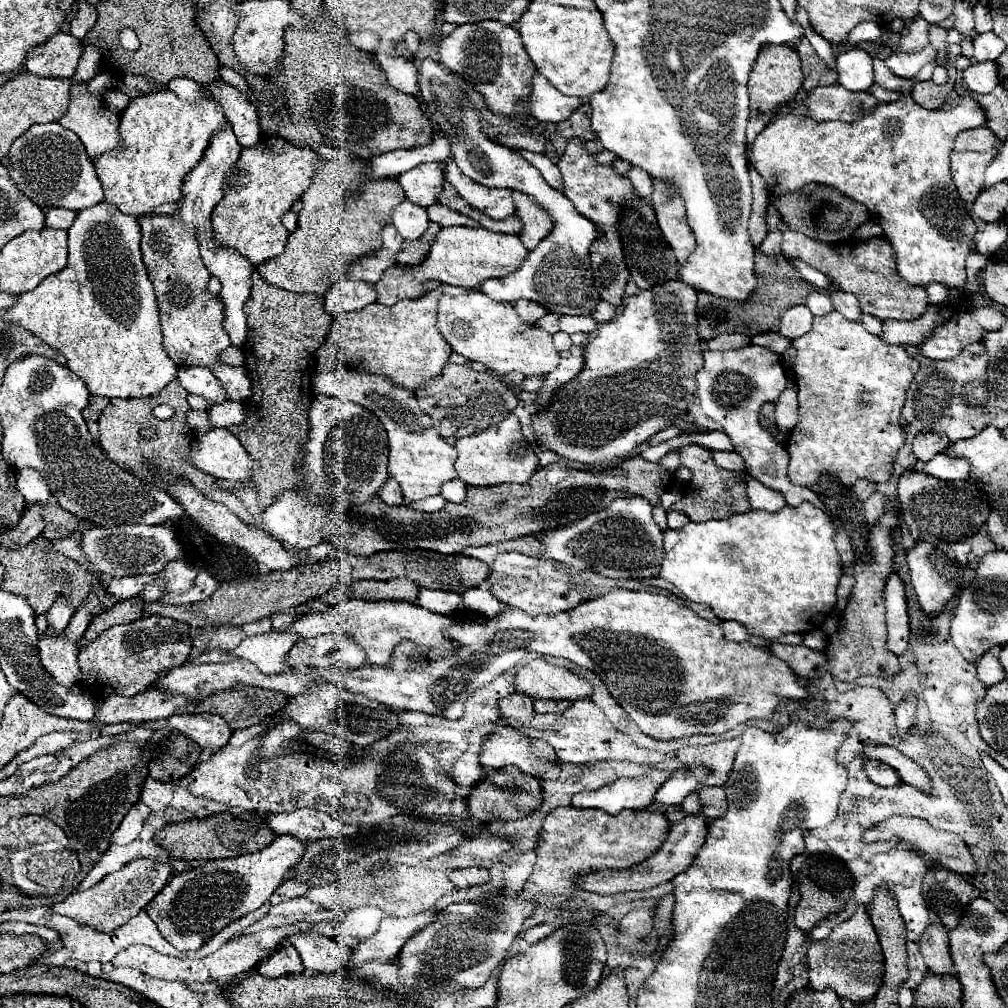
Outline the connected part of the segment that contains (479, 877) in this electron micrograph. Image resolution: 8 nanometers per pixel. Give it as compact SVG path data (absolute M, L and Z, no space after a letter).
M464 867L464 869L452 869L448 871L450 881L456 887L468 887L468 885L480 885L490 879L488 869L484 867Z

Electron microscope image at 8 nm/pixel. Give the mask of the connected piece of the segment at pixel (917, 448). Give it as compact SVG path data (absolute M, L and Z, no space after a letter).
M920 433L912 441L912 451L920 461L930 461L934 455L942 453L950 445L950 439L944 433Z

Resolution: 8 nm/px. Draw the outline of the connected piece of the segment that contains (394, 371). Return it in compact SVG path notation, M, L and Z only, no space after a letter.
M442 284L436 291L430 291L420 299L404 299L392 307L372 303L360 311L344 313L334 319L326 345L332 345L338 351L338 361L342 365L386 375L404 389L416 391L426 379L440 375L452 351L436 327L438 299L443 294L456 296L466 291L461 287Z

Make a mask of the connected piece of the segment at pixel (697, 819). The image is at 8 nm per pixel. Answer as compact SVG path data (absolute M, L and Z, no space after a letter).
M686 815L672 825L668 839L652 857L648 857L640 865L634 865L632 869L618 869L618 871L610 869L608 873L588 873L588 877L580 877L580 889L594 891L600 895L614 895L622 891L642 891L656 887L662 881L670 881L672 877L676 877L676 873L682 873L684 869L688 869L688 865L692 865L696 853L700 851L700 845L704 845L704 829L708 829L708 821L702 815Z

